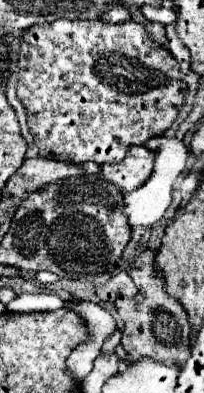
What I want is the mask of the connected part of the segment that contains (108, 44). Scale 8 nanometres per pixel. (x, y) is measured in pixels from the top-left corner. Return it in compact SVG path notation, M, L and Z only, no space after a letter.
M55 20L55 22L39 24L39 26L23 32L23 48L19 54L19 66L21 66L21 78L19 78L19 86L17 86L17 96L21 98L21 102L25 104L25 108L29 112L29 128L31 128L37 148L39 148L39 156L51 156L55 160L75 162L75 164L81 164L81 162L117 164L125 156L129 146L145 144L151 136L161 134L163 130L167 130L173 124L173 120L177 118L177 112L181 110L181 106L185 102L185 92L187 92L187 84L179 78L179 68L177 68L175 58L163 46L157 46L145 34L145 28L135 22L103 24L99 20Z

